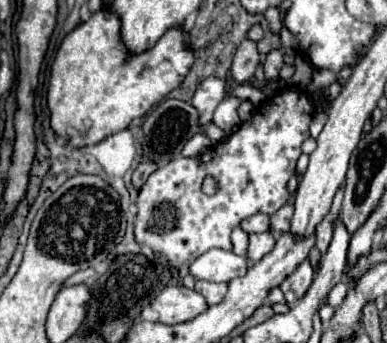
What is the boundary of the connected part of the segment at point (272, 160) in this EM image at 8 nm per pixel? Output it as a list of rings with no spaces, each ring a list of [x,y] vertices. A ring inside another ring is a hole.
[[[284,90],[264,104],[260,104],[252,118],[242,122],[236,132],[228,136],[228,140],[214,144],[206,152],[202,152],[196,158],[176,156],[168,164],[154,170],[144,186],[140,188],[138,196],[138,216],[134,224],[134,238],[138,244],[162,254],[172,268],[180,268],[182,264],[194,262],[200,254],[204,254],[210,248],[222,248],[232,250],[230,232],[246,218],[258,212],[274,214],[280,206],[284,206],[290,200],[288,192],[288,180],[294,174],[296,162],[302,154],[302,142],[310,136],[308,126],[314,114],[314,102],[296,90]],[[206,176],[214,176],[218,180],[220,190],[214,196],[206,196],[202,192],[202,180]]]

